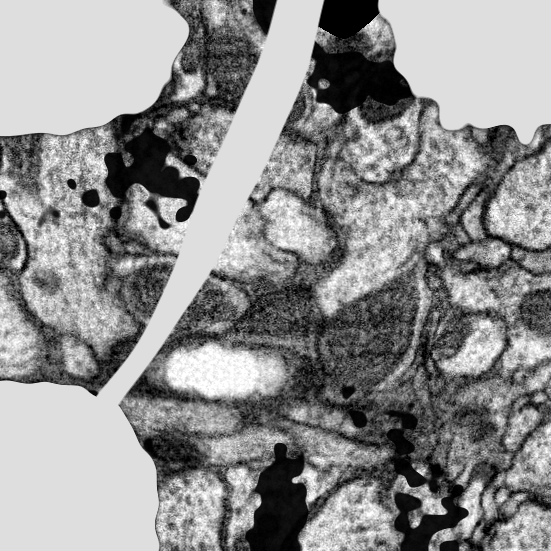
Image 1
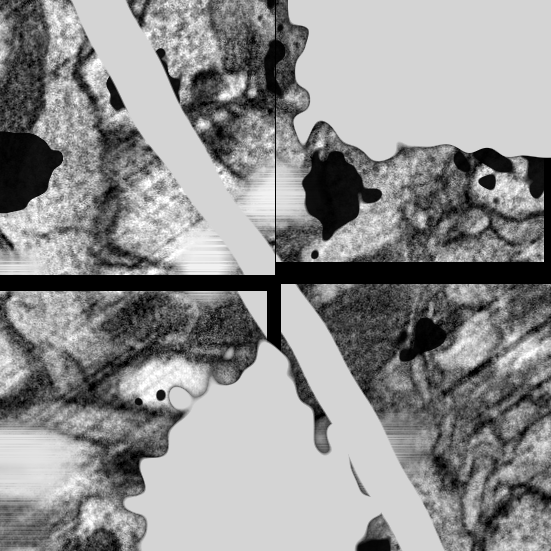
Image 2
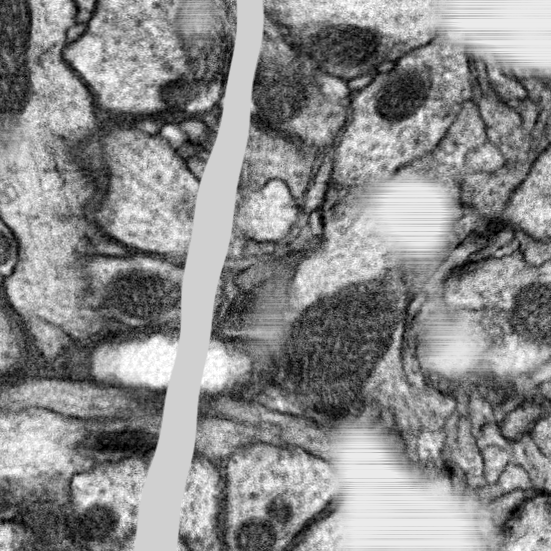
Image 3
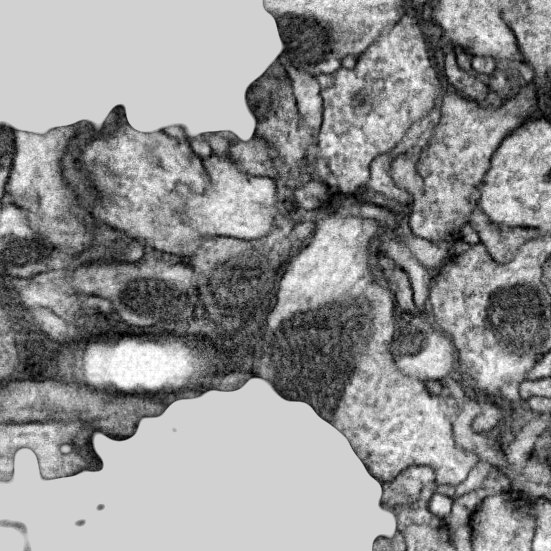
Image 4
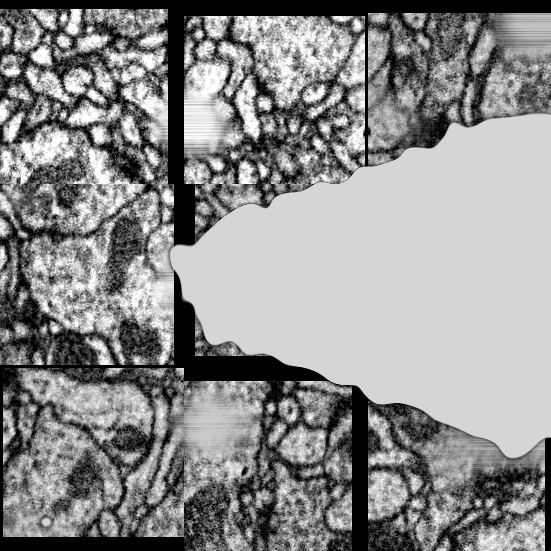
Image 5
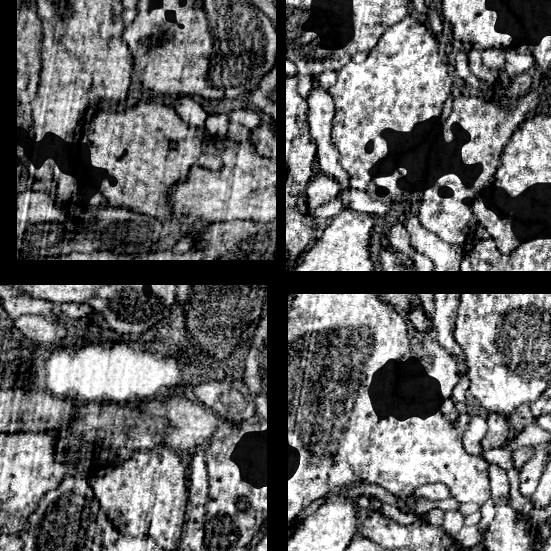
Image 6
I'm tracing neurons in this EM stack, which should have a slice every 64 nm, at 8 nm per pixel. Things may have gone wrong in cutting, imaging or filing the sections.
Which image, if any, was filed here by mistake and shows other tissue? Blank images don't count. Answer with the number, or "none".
5

